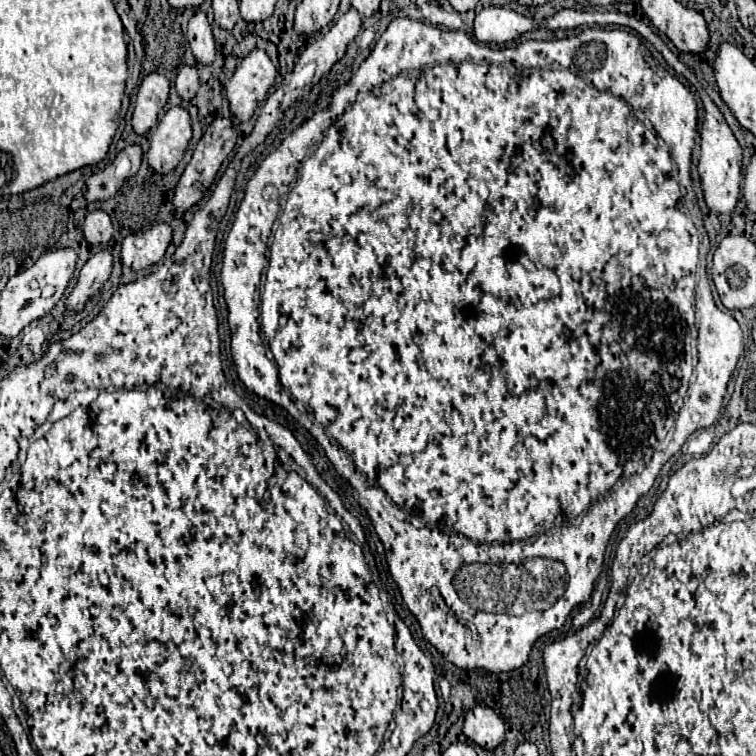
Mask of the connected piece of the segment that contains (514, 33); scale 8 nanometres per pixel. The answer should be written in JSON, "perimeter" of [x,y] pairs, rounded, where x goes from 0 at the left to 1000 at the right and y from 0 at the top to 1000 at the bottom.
{"perimeter":[[[640,9],[627,25],[627,46],[638,57],[672,57],[706,38],[706,25],[667,9]]]}

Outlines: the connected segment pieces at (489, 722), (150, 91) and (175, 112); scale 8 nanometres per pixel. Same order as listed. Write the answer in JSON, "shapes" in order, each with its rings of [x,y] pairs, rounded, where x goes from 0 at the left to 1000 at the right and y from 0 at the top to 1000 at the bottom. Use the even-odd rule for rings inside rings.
{"shapes":[[[[630,933],[616,943],[614,972],[638,991],[653,993],[667,978],[667,956],[648,935]]],[[[201,97],[188,104],[183,115],[180,142],[175,152],[175,168],[180,179],[190,179],[209,163],[209,149],[222,134],[222,104],[212,97]]],[[[228,142],[198,181],[196,216],[206,229],[228,226],[243,208],[254,184],[251,152],[243,142]]]]}

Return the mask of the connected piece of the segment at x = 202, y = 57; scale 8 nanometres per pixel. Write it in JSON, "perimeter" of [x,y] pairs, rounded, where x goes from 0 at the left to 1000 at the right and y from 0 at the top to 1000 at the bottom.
{"perimeter":[[[259,15],[259,20],[251,25],[249,57],[251,57],[251,65],[262,83],[278,86],[283,81],[286,60],[283,60],[283,49],[280,49],[280,36],[267,15]]]}

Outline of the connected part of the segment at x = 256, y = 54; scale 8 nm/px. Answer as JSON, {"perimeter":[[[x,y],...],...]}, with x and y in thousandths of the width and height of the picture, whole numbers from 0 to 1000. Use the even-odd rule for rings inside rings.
{"perimeter":[[[336,65],[320,78],[299,118],[304,149],[312,163],[323,163],[336,152],[341,136],[352,131],[357,115],[362,112],[362,104],[365,89],[360,86],[352,67]]]}

